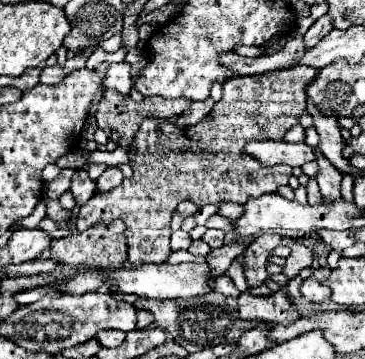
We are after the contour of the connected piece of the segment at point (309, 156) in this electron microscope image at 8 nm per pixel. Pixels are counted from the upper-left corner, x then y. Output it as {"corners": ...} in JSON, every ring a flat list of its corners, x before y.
{"corners":[[252,141,244,147,244,153,254,155,262,165,286,163,290,167,302,167,308,161,316,161,312,147,306,143,286,141]]}

